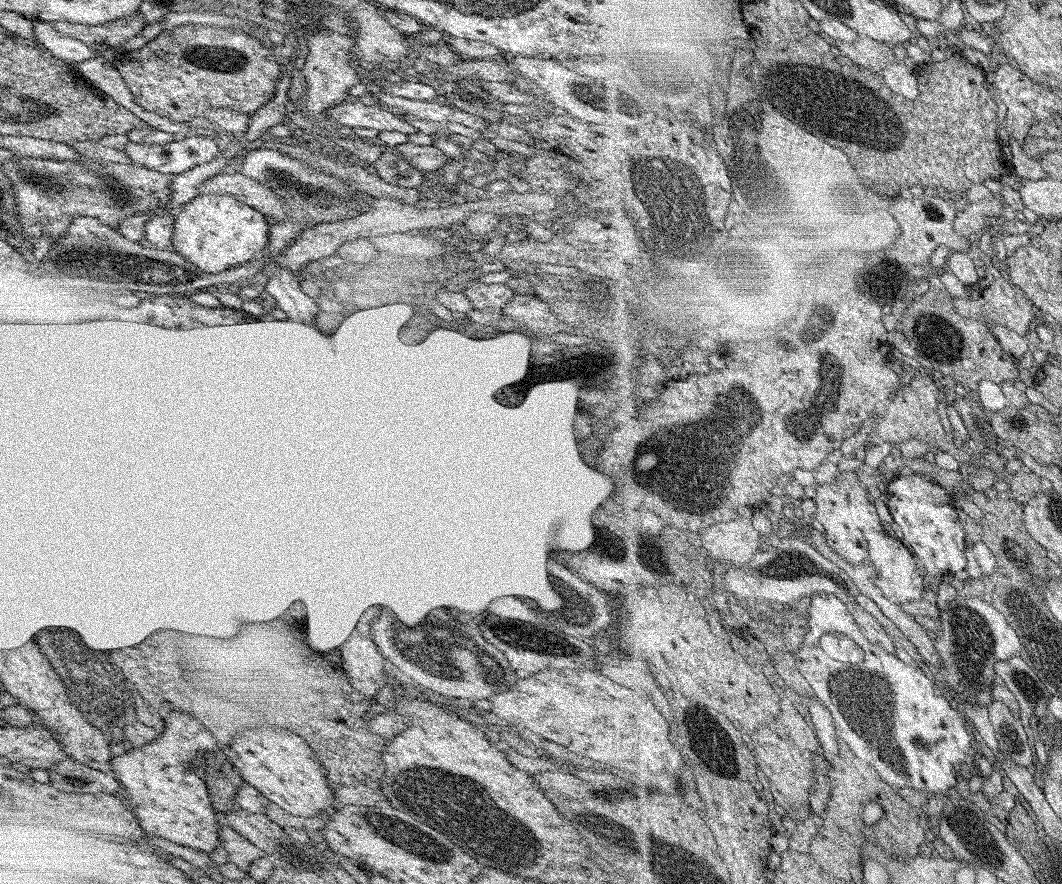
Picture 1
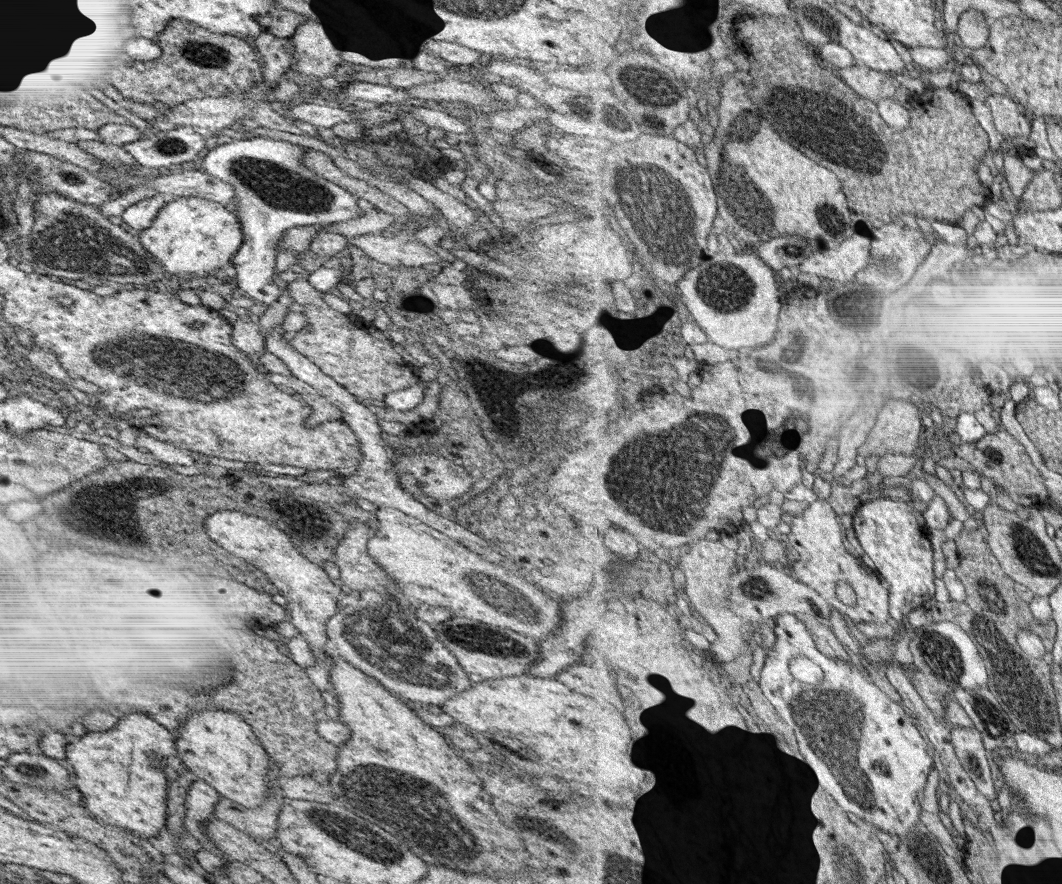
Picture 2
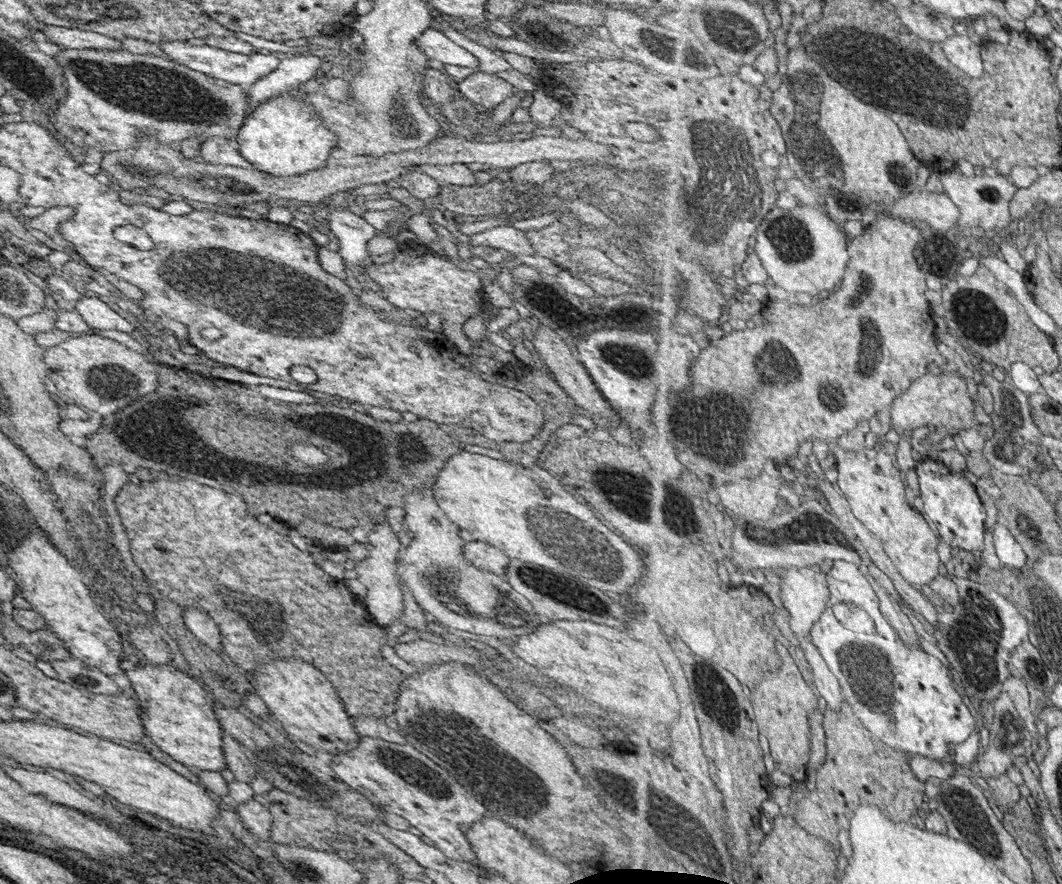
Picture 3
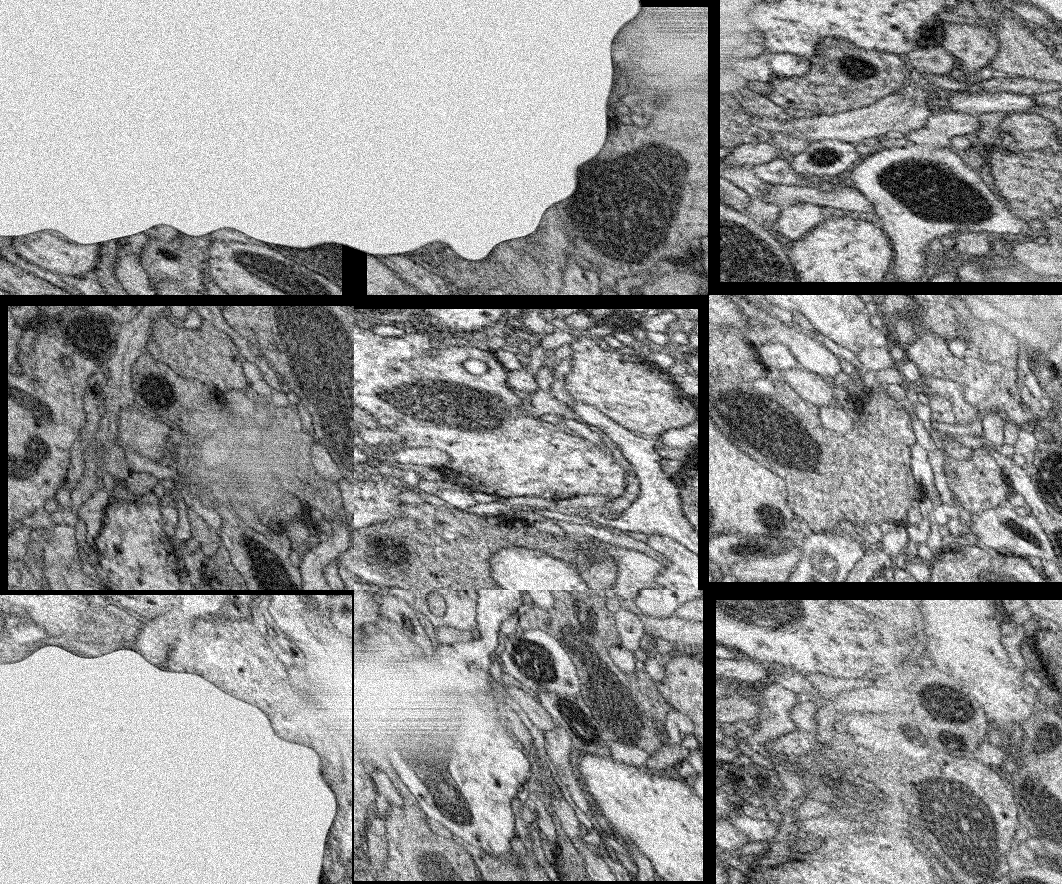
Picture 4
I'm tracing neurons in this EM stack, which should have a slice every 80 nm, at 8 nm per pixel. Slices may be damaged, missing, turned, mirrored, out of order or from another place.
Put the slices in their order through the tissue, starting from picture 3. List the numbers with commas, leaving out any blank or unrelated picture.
3, 1, 2, 4

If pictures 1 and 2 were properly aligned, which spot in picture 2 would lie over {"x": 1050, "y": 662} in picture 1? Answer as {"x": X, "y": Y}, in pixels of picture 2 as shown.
{"x": 1011, "y": 691}

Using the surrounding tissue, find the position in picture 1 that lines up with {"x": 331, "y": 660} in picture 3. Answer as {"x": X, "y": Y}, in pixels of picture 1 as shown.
{"x": 321, "y": 737}

